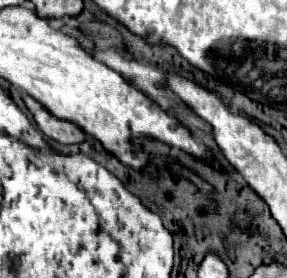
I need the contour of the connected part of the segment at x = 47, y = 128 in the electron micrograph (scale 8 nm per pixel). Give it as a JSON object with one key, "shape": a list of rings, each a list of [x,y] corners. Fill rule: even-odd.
{"shape":[[[24,96],[24,104],[26,108],[32,112],[34,122],[38,124],[38,128],[52,140],[60,142],[60,144],[76,144],[84,140],[84,132],[82,128],[74,126],[74,122],[68,120],[60,120],[54,114],[50,114],[40,102],[36,102],[32,96]]]}

